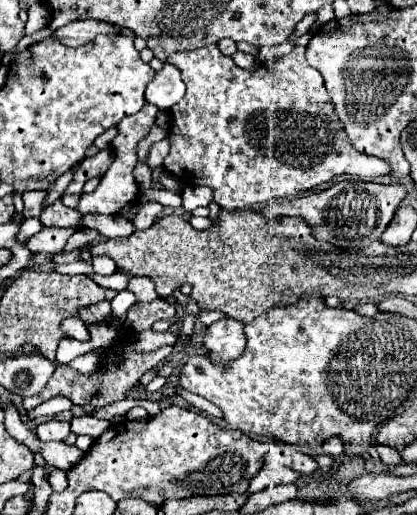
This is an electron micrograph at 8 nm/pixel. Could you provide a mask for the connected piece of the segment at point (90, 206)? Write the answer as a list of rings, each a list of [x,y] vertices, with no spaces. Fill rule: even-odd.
[[[145,104],[141,108],[141,112],[133,114],[133,116],[127,116],[123,118],[119,124],[117,124],[117,138],[111,142],[111,150],[113,150],[113,164],[109,166],[109,170],[101,176],[101,182],[99,186],[91,192],[91,194],[81,194],[79,198],[79,204],[77,204],[77,210],[81,214],[119,214],[123,206],[127,204],[133,204],[139,200],[141,196],[141,190],[133,178],[133,168],[137,164],[137,144],[149,134],[149,130],[155,126],[155,114],[159,110],[151,104]]]

